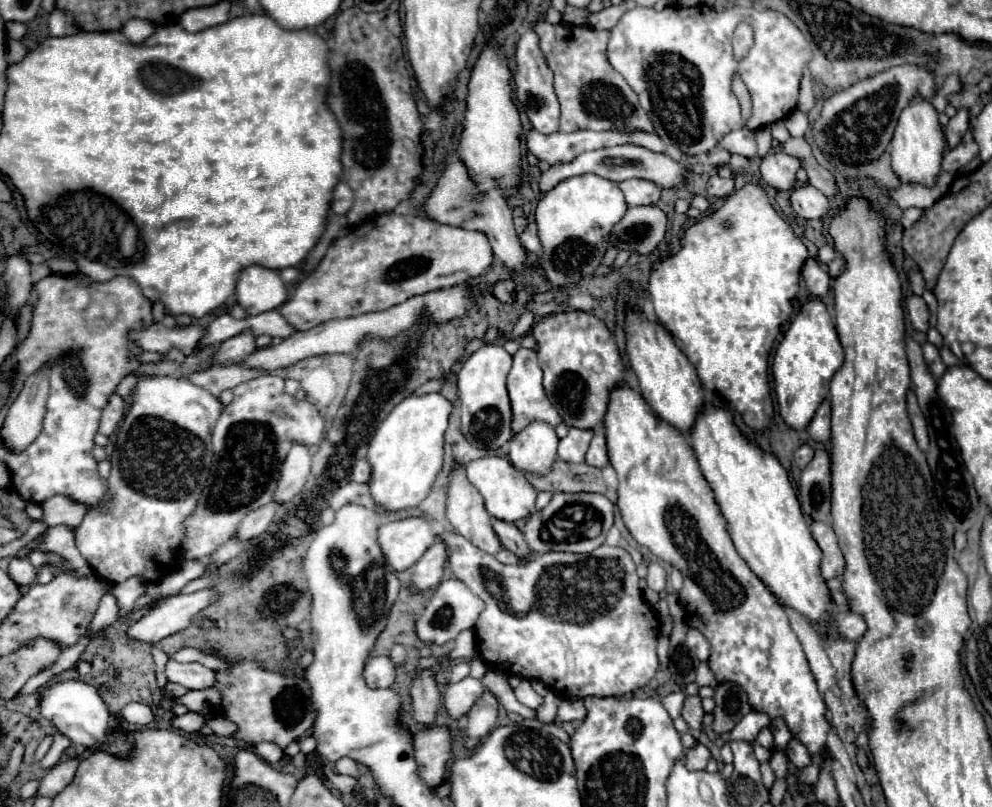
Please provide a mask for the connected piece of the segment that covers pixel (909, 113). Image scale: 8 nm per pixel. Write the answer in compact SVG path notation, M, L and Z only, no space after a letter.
M917 102L917 106L907 106L901 112L891 142L891 166L893 172L899 176L899 180L907 184L921 184L933 188L941 172L943 150L945 150L945 136L935 108L929 102Z

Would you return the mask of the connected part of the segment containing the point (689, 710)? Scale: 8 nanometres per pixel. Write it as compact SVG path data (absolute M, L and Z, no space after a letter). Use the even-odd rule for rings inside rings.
M687 696L685 698L685 706L683 706L683 718L685 722L695 728L695 730L703 730L701 720L703 720L703 708L701 708L701 698L699 696Z

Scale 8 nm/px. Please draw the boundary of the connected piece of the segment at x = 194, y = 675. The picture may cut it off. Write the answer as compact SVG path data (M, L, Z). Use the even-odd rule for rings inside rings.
M169 658L165 674L167 674L169 682L177 682L189 690L203 690L203 688L217 684L215 672L201 666L199 662L181 664L181 662L175 662L173 658Z

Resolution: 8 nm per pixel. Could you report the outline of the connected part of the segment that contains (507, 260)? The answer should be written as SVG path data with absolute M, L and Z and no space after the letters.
M455 160L453 164L447 166L447 170L441 174L437 186L429 194L429 198L423 202L421 212L425 218L435 220L439 224L449 224L449 226L461 226L465 230L479 230L483 232L491 246L495 256L503 262L503 266L515 274L521 274L525 268L525 248L513 228L513 216L507 206L507 200L499 190L489 190L487 194L479 194L477 188L473 186L469 172L465 170L463 162Z

